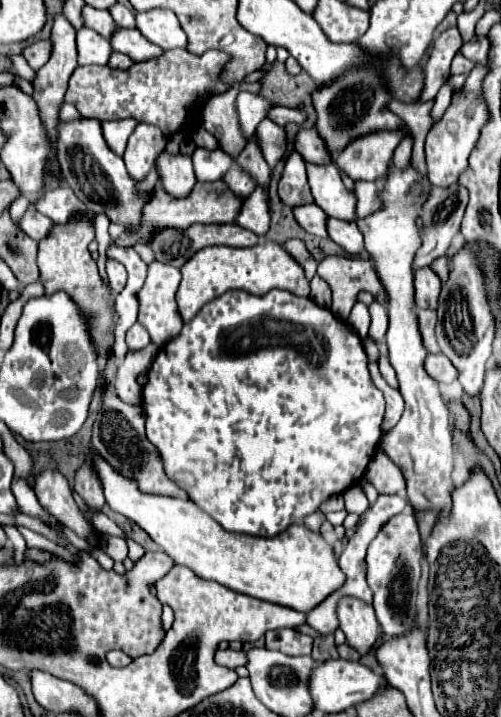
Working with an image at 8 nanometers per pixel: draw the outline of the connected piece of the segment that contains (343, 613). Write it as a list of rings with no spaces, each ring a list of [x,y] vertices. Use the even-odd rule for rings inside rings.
[[[344,597],[338,603],[338,619],[350,647],[354,647],[360,655],[374,649],[378,639],[378,621],[372,605],[366,605],[354,597]]]

